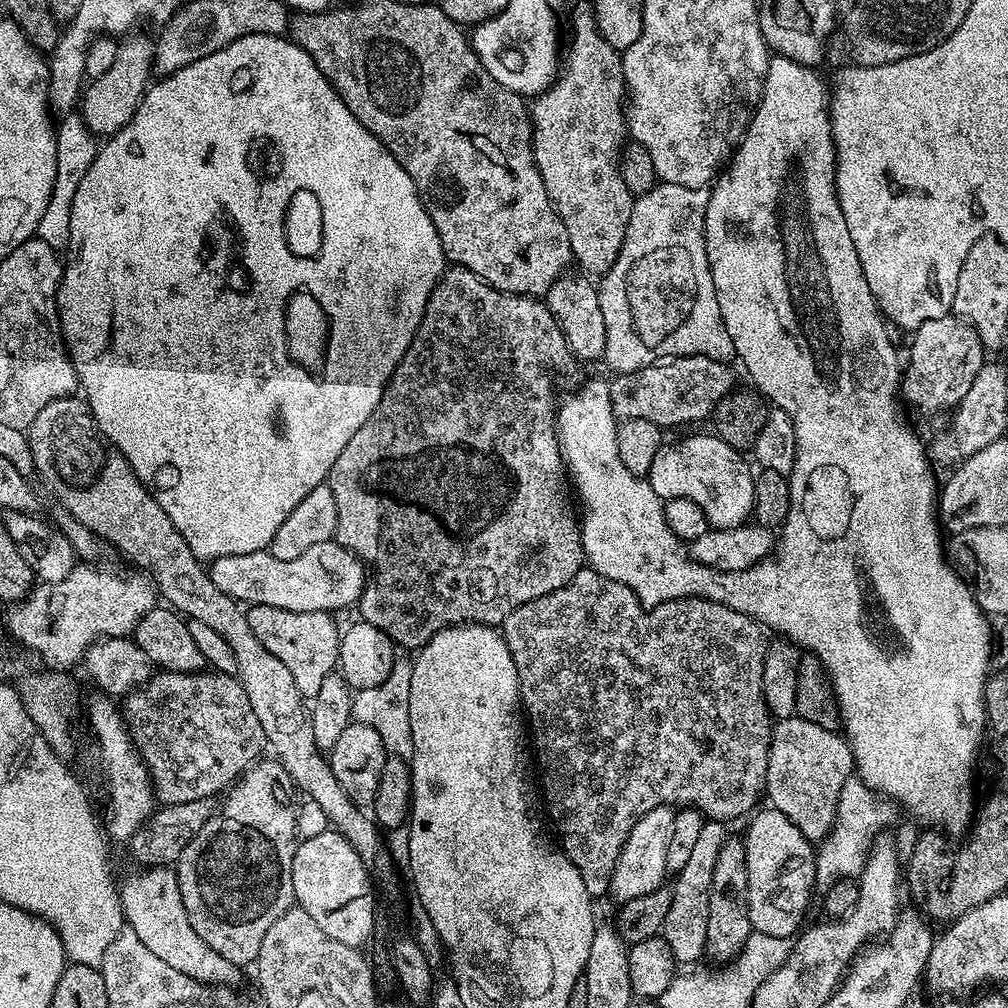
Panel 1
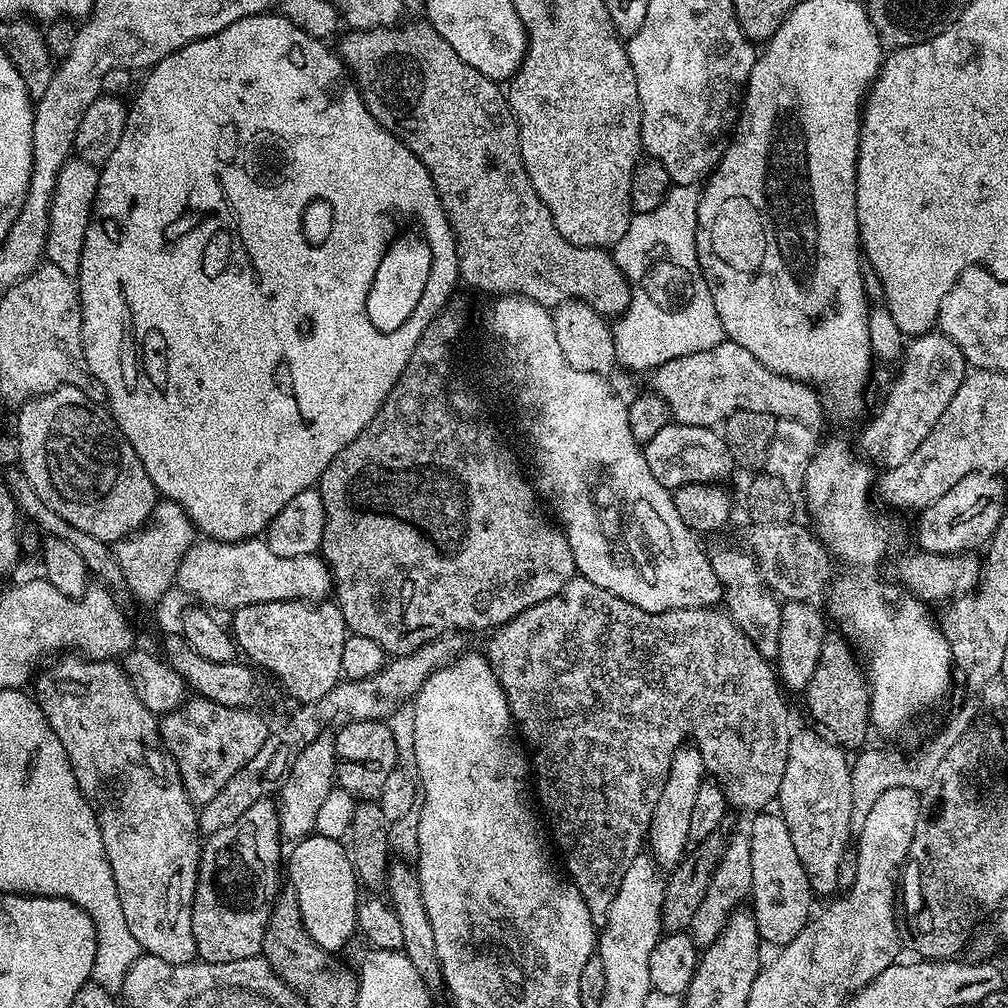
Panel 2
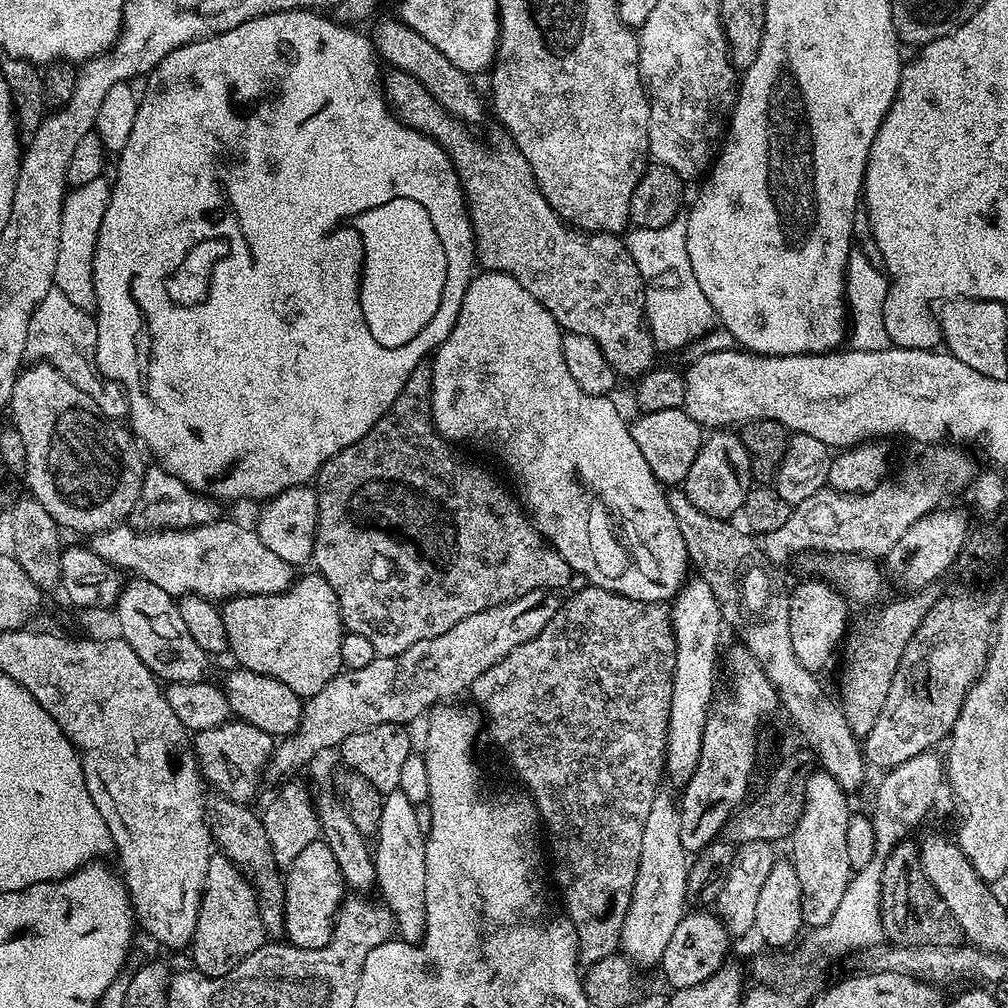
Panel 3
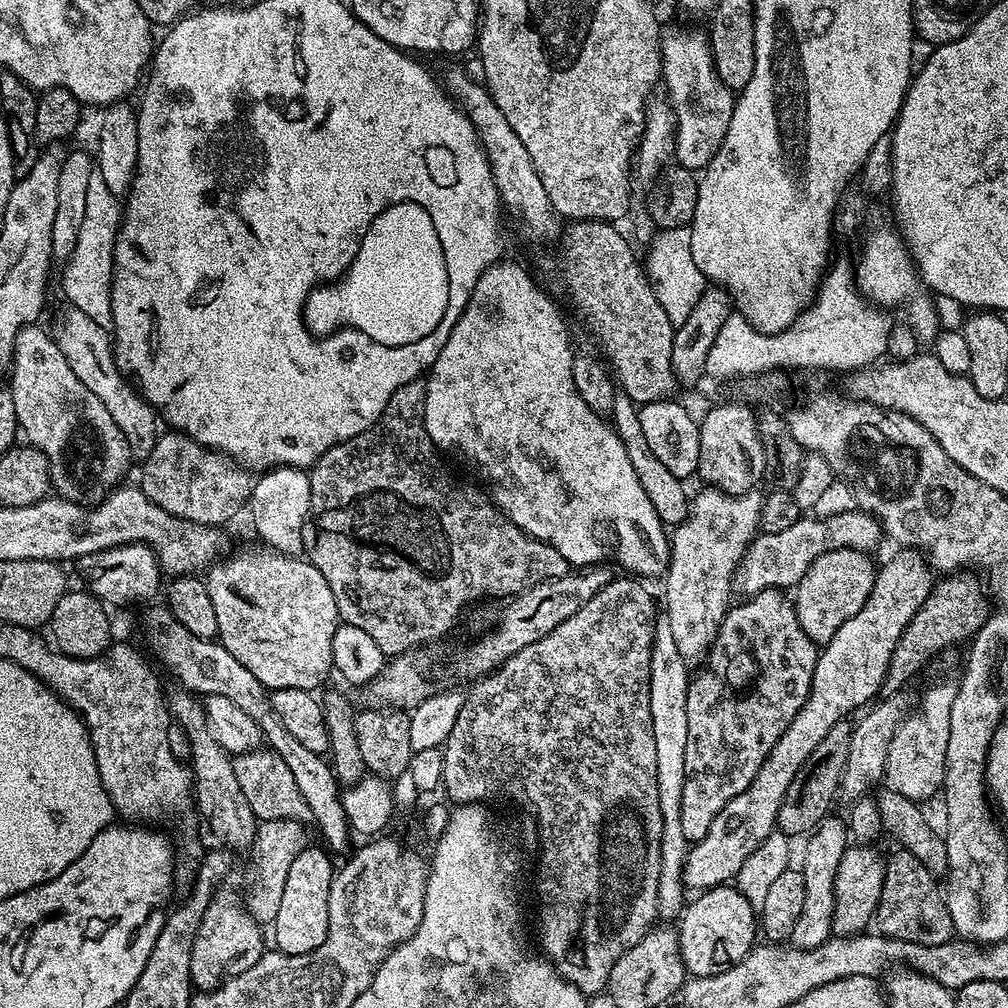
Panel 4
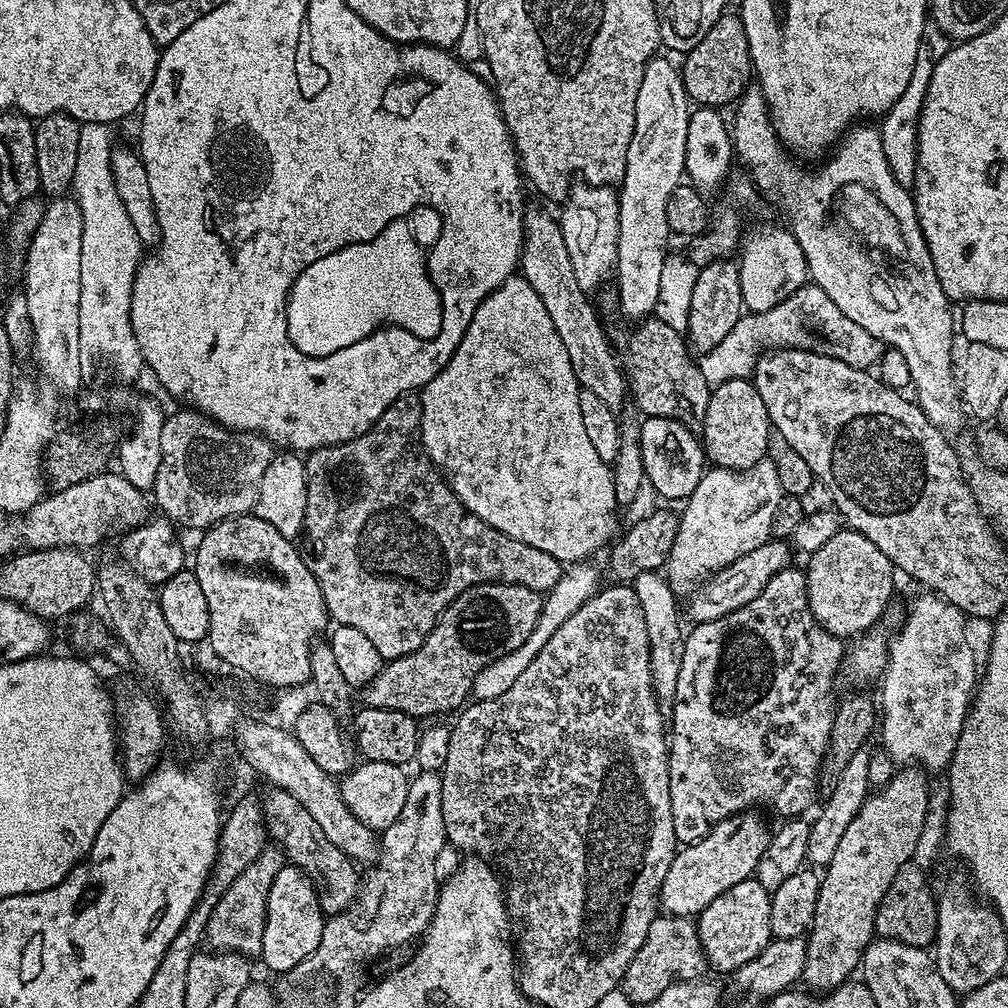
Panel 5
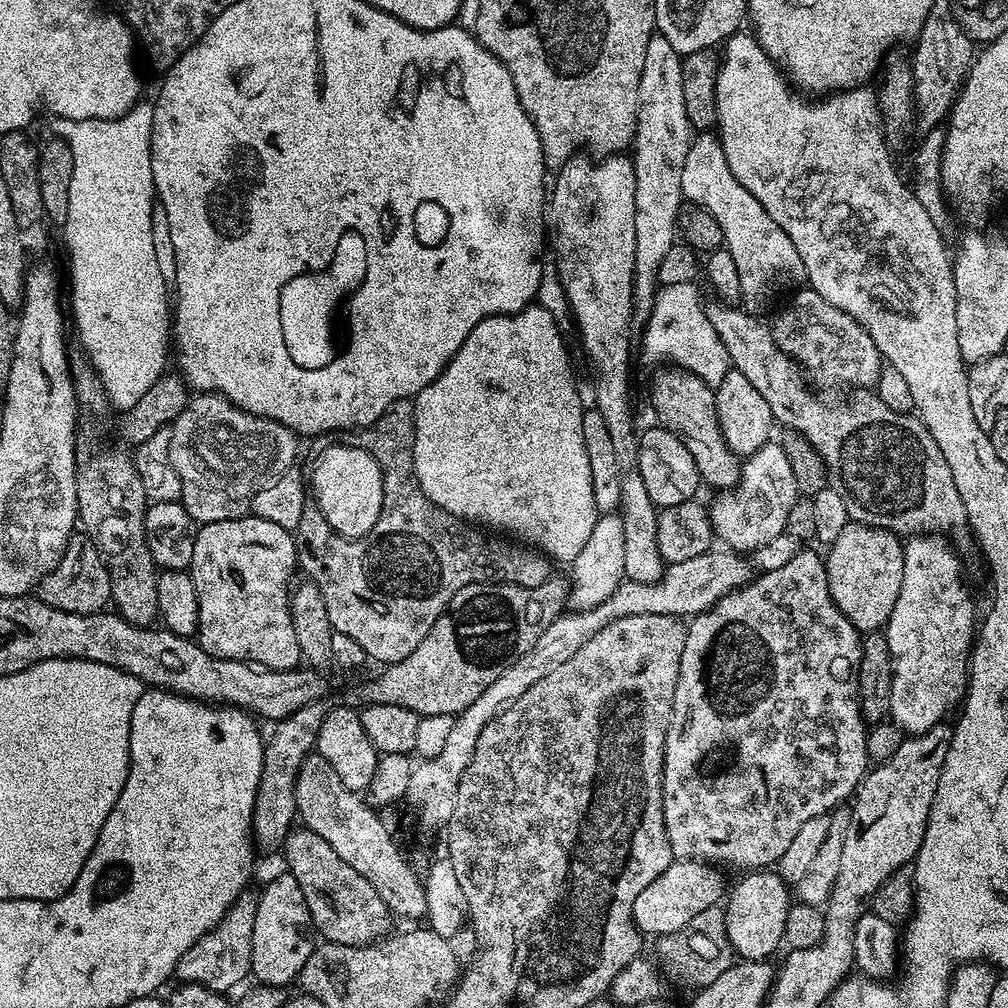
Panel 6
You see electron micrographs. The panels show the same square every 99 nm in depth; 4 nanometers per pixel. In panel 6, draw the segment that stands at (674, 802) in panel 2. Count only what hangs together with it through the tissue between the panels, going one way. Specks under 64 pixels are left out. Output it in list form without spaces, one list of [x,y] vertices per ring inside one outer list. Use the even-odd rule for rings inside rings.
[[[771,440],[743,461],[740,482],[734,490],[721,491],[717,496],[708,508],[713,533],[728,543],[725,545],[729,549],[750,554],[785,533],[790,509],[800,493],[786,452],[777,441]]]

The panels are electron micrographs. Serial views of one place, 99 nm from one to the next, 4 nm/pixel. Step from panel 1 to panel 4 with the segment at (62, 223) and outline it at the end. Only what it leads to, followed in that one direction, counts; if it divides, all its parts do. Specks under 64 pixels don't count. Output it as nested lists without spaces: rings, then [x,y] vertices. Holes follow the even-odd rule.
[[[92,175],[90,187],[86,189],[86,214],[82,217],[82,228],[78,230],[78,242],[63,265],[64,277],[60,282],[71,307],[82,310],[86,318],[94,318],[94,322],[105,326],[112,322],[112,263],[121,223],[121,201],[110,192],[100,175]]]

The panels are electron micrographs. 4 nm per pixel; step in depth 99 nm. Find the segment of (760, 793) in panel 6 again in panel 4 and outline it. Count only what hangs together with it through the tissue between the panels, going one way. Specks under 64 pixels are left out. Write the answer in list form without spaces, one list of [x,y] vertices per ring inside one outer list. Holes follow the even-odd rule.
[[[767,588],[762,590],[756,596],[749,596],[737,606],[729,607],[728,613],[724,616],[724,621],[720,623],[714,642],[708,649],[708,655],[703,661],[700,673],[693,675],[688,682],[688,693],[686,694],[686,718],[688,719],[688,733],[686,734],[686,766],[684,775],[686,777],[682,786],[682,798],[680,799],[680,809],[682,810],[682,834],[690,842],[697,842],[706,837],[706,832],[710,824],[714,821],[715,816],[735,795],[741,794],[754,781],[754,776],[766,761],[767,756],[774,750],[775,743],[778,742],[783,732],[790,722],[798,714],[800,707],[806,702],[807,696],[811,690],[811,680],[814,674],[815,664],[818,657],[818,645],[809,638],[806,630],[798,622],[795,603],[788,600],[783,591],[778,588]]]

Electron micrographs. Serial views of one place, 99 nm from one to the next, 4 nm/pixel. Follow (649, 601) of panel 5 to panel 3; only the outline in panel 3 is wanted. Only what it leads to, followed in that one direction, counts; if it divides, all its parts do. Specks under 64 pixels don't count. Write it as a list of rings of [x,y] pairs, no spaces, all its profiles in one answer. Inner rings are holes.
[[[667,790],[656,793],[654,803],[650,805],[650,814],[646,818],[646,826],[642,832],[642,854],[638,862],[638,878],[634,882],[630,910],[626,914],[626,922],[622,926],[619,951],[627,956],[633,965],[648,968],[659,965],[662,950],[670,943],[670,937],[678,922],[686,915],[684,903],[690,900],[688,892],[688,870],[690,865],[689,853],[685,852],[680,837],[680,810],[677,797],[671,796]]]

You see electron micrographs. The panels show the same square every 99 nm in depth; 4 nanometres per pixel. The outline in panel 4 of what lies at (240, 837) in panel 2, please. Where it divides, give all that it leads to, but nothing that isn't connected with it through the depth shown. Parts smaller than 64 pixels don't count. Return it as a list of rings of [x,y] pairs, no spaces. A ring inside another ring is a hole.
[[[229,886],[217,888],[212,895],[206,914],[202,914],[202,926],[194,938],[194,950],[190,954],[190,974],[193,985],[201,992],[213,992],[227,980],[250,970],[254,962],[266,951],[261,925],[248,912],[242,903],[241,893]]]

